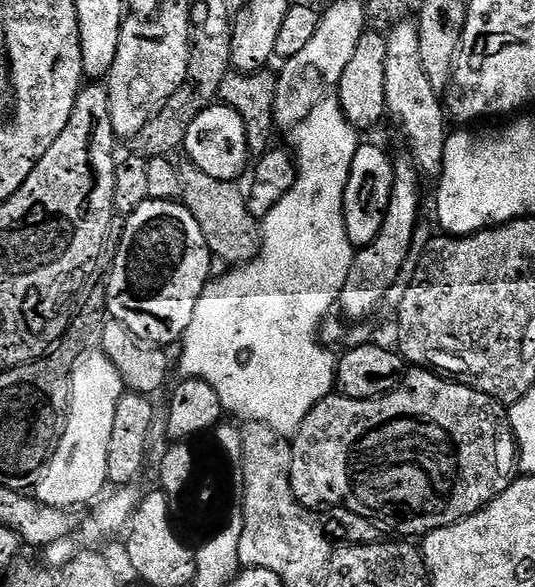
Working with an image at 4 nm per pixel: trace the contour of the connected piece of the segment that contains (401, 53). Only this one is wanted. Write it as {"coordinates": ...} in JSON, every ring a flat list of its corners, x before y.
{"coordinates":[[404,21,397,26,392,27,390,31,386,32,387,48,385,49,385,101,387,102,387,115,390,118,395,118,395,123,399,126,401,134,407,138,406,150,409,152,412,159,415,160,415,166,419,168,424,176,431,175,431,177,438,176,439,172,443,170,443,158,445,157,445,145,447,144,447,136,449,134,448,120,445,118,445,107,441,102,440,92,433,89,433,85,429,85,429,77,425,77,425,69,421,65,421,41,419,40,419,28,414,22]]}

